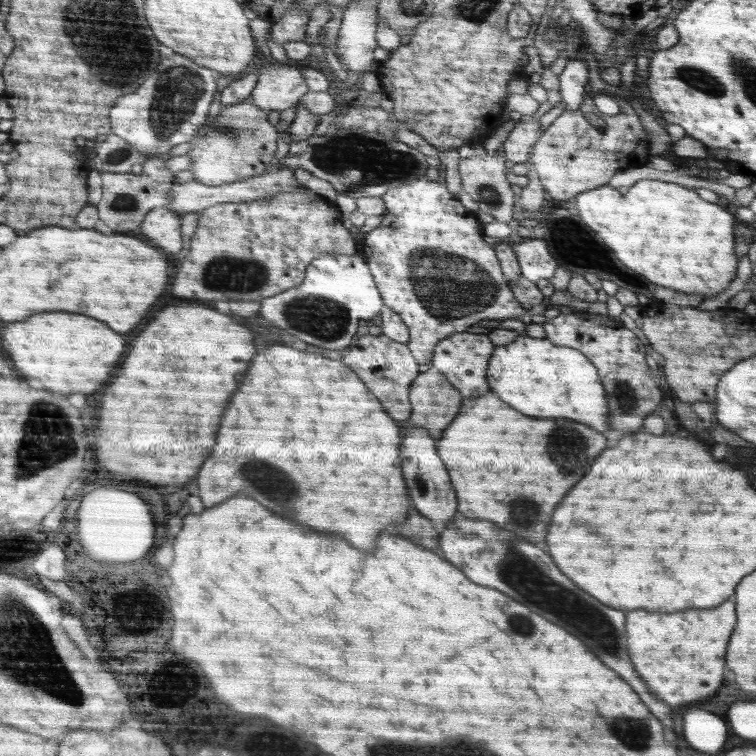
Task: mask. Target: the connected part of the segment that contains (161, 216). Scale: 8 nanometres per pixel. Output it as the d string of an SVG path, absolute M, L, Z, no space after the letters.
M168 207L150 210L143 218L142 234L166 254L176 254L182 250L180 216Z

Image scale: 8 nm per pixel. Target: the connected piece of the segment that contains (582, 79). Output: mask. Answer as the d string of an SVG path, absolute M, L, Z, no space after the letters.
M573 56L559 74L561 102L566 104L565 111L577 111L583 103L584 86L590 83L589 72L590 66Z

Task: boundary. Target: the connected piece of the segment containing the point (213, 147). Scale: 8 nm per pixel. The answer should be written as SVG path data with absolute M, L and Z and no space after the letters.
M248 97L244 102L222 106L216 119L211 122L206 120L194 138L190 139L189 144L193 145L186 155L192 158L193 164L189 166L189 171L194 174L195 180L207 184L206 186L219 186L266 174L270 168L270 160L276 152L276 142L278 142L276 128L266 120L266 113L268 111L262 110L251 97Z

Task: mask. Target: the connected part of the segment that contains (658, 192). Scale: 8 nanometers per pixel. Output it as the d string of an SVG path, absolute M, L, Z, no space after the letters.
M640 180L626 194L602 186L578 194L574 200L579 217L616 252L616 258L652 284L712 296L724 292L736 278L734 218L720 205L702 200L694 189Z

